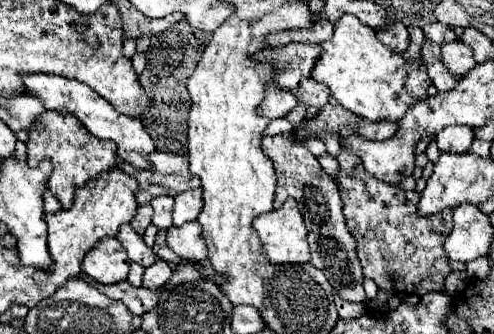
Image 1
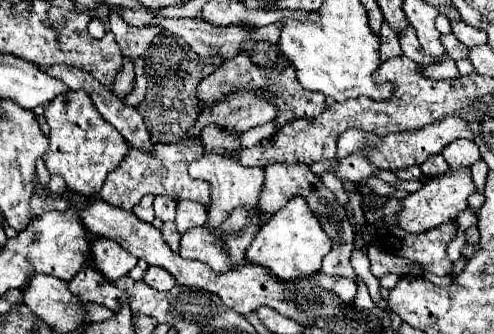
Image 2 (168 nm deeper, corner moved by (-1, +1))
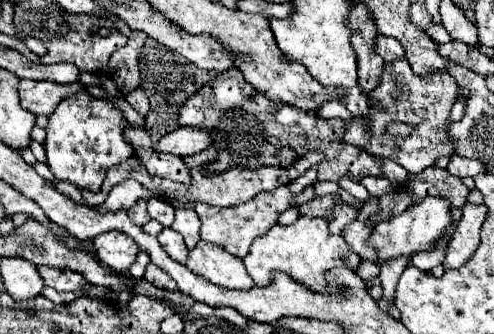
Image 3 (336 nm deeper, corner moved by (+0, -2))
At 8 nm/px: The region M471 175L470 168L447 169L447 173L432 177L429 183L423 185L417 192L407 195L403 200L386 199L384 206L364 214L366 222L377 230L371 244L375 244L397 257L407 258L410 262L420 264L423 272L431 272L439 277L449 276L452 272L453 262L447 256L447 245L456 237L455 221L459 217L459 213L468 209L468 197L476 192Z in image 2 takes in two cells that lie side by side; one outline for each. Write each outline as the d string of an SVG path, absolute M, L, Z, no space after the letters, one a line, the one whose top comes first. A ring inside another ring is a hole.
M458 168L447 169L447 173L432 177L420 190L400 200L401 211L396 220L398 226L407 233L423 234L446 222L455 222L459 213L468 209L470 194L476 192L471 175L470 168Z
M386 199L384 206L364 214L366 222L377 230L375 239L371 244L375 244L397 257L407 258L410 262L420 264L423 272L431 272L439 277L449 276L452 272L453 262L447 256L447 245L456 237L457 225L455 222L446 222L446 224L441 224L441 226L432 228L427 232L423 232L423 234L412 234L405 232L398 226L396 220L400 211L401 202L399 200Z

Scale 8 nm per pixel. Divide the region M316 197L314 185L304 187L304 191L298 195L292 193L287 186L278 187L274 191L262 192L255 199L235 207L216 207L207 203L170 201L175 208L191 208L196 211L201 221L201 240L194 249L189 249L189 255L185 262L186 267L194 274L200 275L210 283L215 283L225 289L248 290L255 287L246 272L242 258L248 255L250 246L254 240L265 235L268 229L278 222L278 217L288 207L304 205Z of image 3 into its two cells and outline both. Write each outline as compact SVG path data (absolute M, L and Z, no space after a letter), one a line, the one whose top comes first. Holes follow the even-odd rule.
M314 185L304 187L304 191L298 193L298 195L292 193L287 186L282 186L274 189L274 191L262 192L256 195L255 199L235 207L216 207L214 205L207 205L207 203L183 201L170 201L170 205L173 205L175 208L191 208L196 211L201 221L199 233L201 240L215 243L215 245L219 245L219 247L228 251L228 253L244 258L248 255L254 240L258 239L261 235L265 235L268 229L278 222L278 217L281 213L285 212L288 207L304 205L315 197Z
M199 240L194 249L189 249L185 264L194 274L225 289L248 290L255 287L242 258L209 241Z

